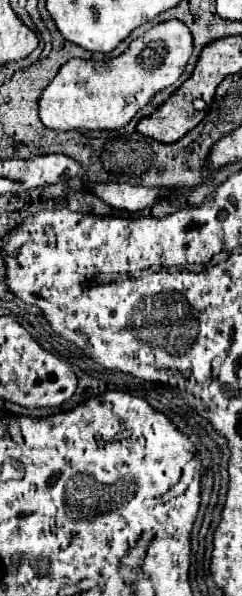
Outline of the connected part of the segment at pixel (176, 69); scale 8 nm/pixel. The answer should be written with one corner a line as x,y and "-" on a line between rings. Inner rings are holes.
171,19
131,41
123,55
107,61
107,67
101,67
101,61
71,59
43,91
39,99
39,117
49,129
121,129
153,99
153,95
181,77
191,53
191,31
183,21

